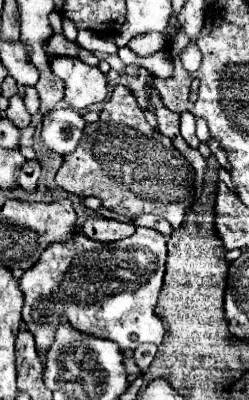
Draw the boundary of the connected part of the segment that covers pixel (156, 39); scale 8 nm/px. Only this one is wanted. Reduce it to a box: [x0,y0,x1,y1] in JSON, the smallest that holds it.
[128,32,166,56]

